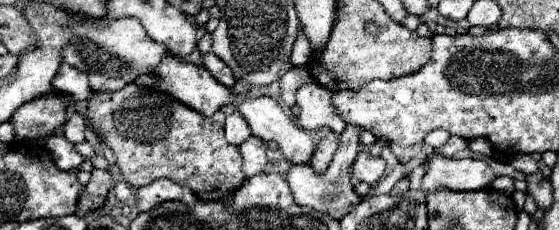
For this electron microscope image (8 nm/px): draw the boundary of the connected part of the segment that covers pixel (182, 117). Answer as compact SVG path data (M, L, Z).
M128 84L118 92L92 94L88 100L86 116L90 118L102 142L108 148L112 148L112 152L116 154L116 166L120 168L120 174L134 188L144 186L156 178L170 178L172 182L190 188L200 200L224 200L226 196L236 192L246 180L242 172L242 156L238 146L228 144L224 138L226 114L222 110L214 112L208 118L164 92Z

